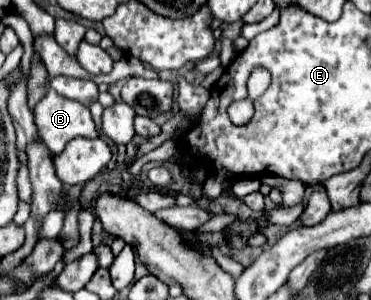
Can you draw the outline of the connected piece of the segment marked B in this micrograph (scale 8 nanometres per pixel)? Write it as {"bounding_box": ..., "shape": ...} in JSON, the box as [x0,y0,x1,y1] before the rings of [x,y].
{"bounding_box":[34,89,98,155],"shape":[[[50,89],[34,109],[34,123],[48,149],[58,155],[76,137],[98,137],[90,109],[76,99],[68,99]]]}

